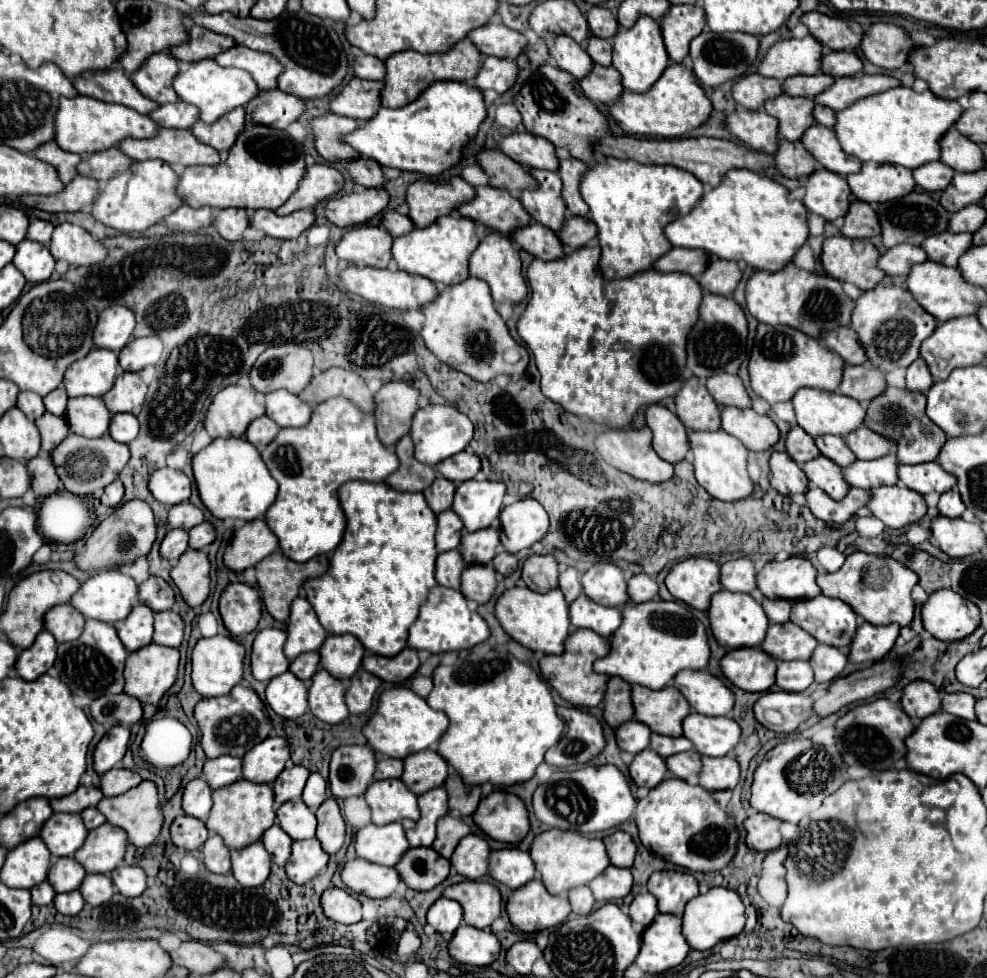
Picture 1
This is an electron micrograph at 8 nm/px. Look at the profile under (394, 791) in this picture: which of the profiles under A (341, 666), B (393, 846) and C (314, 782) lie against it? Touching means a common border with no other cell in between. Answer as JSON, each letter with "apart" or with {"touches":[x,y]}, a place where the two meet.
{"A":"apart","B":{"touches":[386,823]},"C":"apart"}

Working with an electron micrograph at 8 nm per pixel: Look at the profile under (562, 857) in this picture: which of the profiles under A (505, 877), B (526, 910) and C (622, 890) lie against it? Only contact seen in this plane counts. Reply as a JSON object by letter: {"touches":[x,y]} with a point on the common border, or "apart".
{"A":{"touches":[534,863]},"B":{"touches":[549,891]},"C":{"touches":[600,874]}}

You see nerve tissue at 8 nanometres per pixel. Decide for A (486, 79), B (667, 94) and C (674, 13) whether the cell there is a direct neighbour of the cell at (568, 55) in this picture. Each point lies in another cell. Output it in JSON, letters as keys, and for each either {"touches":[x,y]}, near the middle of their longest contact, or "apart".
{"A":"apart","B":"apart","C":"apart"}

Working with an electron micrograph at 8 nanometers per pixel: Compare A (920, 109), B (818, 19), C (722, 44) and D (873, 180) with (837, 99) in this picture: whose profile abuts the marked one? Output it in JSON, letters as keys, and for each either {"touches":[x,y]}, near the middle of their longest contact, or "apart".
{"A":{"touches":[867,95]},"B":"apart","C":"apart","D":"apart"}

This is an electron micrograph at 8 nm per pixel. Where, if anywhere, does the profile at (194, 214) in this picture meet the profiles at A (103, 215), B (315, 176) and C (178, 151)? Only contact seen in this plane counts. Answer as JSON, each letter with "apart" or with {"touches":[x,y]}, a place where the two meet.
{"A":{"touches":[171,212]},"B":"apart","C":"apart"}

